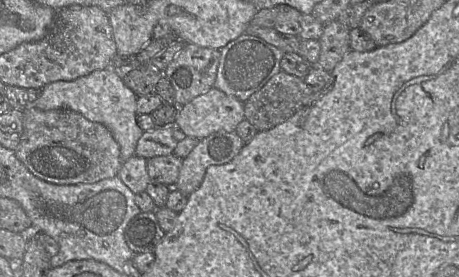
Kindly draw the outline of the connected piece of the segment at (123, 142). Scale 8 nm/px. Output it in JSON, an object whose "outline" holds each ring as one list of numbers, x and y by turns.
{"outline":[[100,69,93,71,88,75,81,76,75,80,56,81,47,84,42,88,41,95,34,102,34,104,28,104,28,106,36,107,37,109,42,111,69,109,80,113,90,121,103,124,109,129,114,139,118,143,120,147,120,159,121,162,124,163,131,156,135,155,137,142,144,132,137,124,137,98,138,96,124,84,123,79,116,72,109,69]]}

